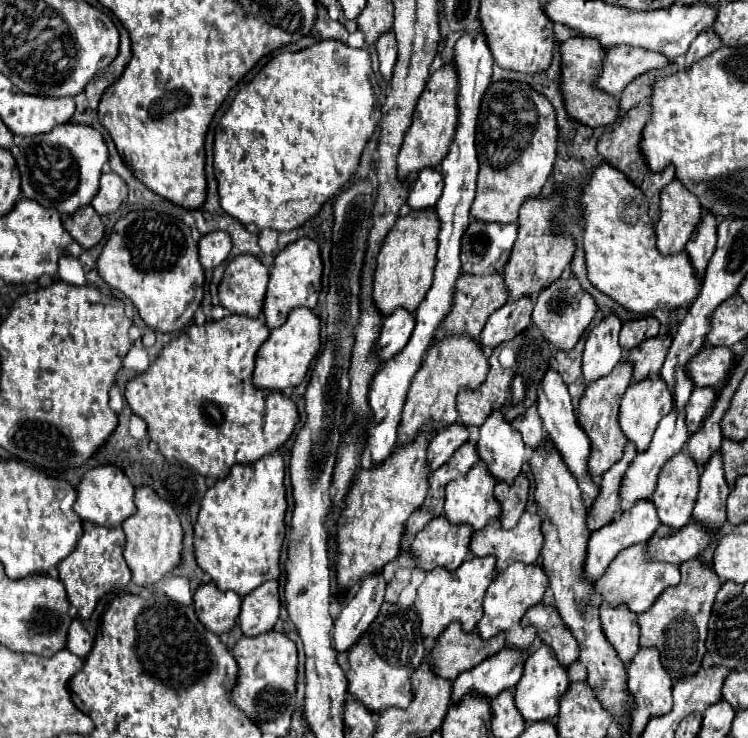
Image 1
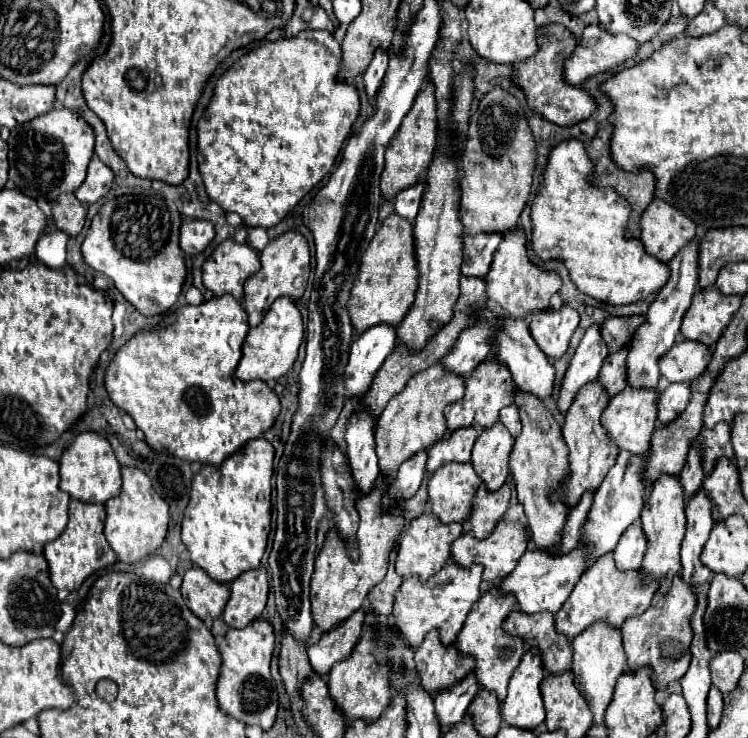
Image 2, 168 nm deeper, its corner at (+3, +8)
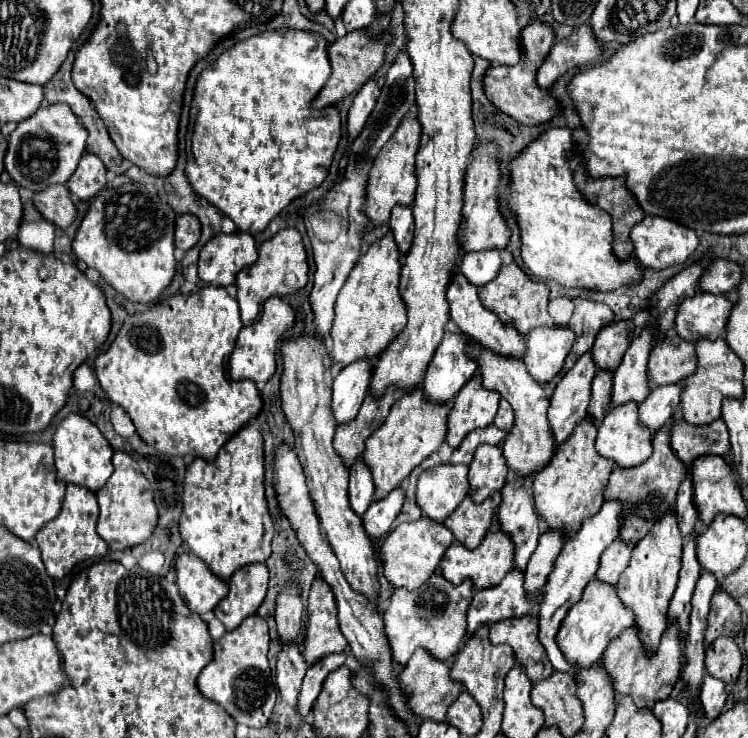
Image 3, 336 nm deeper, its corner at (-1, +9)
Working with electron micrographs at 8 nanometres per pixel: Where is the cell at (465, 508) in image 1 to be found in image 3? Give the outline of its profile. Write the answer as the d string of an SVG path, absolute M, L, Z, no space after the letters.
M440 464L420 474L416 500L426 516L436 522L444 522L468 492L468 466Z

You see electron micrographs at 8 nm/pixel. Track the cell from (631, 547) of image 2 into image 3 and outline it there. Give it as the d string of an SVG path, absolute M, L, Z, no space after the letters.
M622 538L614 540L614 544L610 544L610 548L606 548L606 552L600 558L600 568L596 572L596 578L608 584L616 584L620 574L628 568L632 548L634 546Z

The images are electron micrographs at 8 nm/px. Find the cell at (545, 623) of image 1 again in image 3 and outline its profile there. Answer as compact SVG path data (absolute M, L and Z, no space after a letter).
M538 616L500 620L490 628L490 642L510 644L532 682L546 680L554 672L554 666L550 664L546 650L538 640L538 632Z

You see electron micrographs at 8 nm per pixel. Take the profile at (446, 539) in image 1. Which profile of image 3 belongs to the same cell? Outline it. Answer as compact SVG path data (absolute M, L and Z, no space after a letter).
M422 516L416 522L398 524L382 544L380 558L384 562L384 576L396 588L404 586L410 590L418 590L436 572L444 552L450 548L452 542L454 534L442 522L430 520L428 516Z

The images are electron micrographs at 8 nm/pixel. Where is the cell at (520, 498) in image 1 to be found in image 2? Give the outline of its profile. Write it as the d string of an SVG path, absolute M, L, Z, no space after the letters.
M484 485L478 487L478 493L474 495L474 509L470 509L470 517L466 517L466 523L470 525L470 533L476 539L490 537L492 529L500 521L500 517L506 513L510 501L510 487L504 485L494 493L488 493Z

